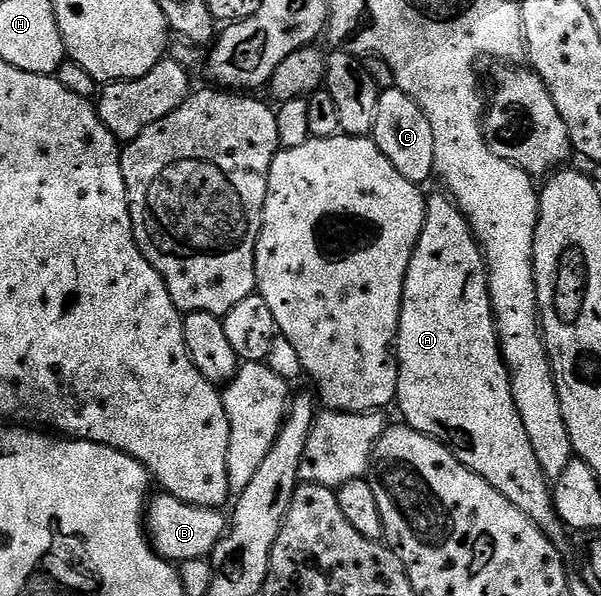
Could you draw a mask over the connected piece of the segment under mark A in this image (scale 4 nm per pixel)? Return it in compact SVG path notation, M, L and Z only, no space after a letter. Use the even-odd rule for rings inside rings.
M441 194L441 196L429 195L427 197L426 218L422 226L422 234L418 238L418 246L414 250L414 254L410 258L410 266L406 270L400 325L398 326L394 351L396 353L396 362L400 366L398 390L396 391L394 404L395 407L400 407L400 412L404 415L403 423L407 427L418 430L422 434L426 434L446 445L454 454L454 458L458 458L458 462L462 462L471 472L478 474L490 486L494 486L494 490L498 490L498 494L502 494L502 498L506 498L514 506L518 506L518 510L522 510L522 514L526 514L532 519L540 527L542 534L546 534L546 538L550 538L550 542L554 547L561 550L567 549L568 536L570 537L569 529L565 528L563 522L560 521L559 514L556 512L556 503L552 497L553 485L550 483L548 475L542 470L542 466L538 466L534 446L530 446L530 434L526 434L526 426L522 426L522 414L518 414L518 406L514 402L512 381L508 374L504 355L500 349L500 335L496 333L496 319L492 313L490 290L488 289L488 263L484 261L484 252L481 250L476 236L472 233L472 227L468 225L468 220L460 213L460 207L457 206L455 200L447 194Z

